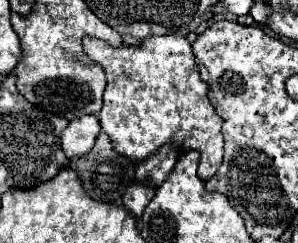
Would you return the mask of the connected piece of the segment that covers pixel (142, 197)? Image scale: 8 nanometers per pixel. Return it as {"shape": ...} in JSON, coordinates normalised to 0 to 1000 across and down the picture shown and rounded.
{"shape":[[[443,757],[430,765],[409,823],[416,823],[416,856],[436,864],[456,905],[470,905],[483,856],[497,848],[510,815],[517,815],[517,782],[503,782],[490,757]]]}

